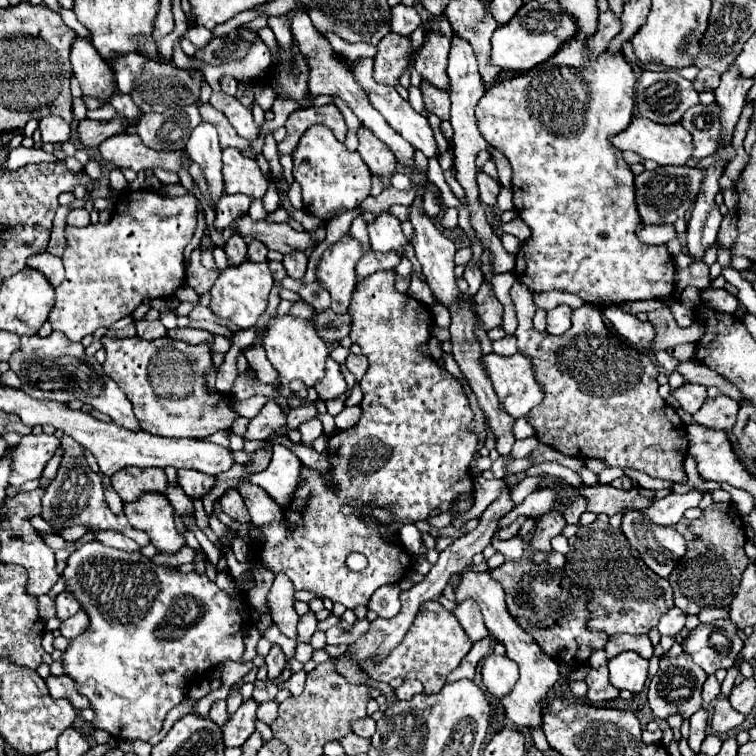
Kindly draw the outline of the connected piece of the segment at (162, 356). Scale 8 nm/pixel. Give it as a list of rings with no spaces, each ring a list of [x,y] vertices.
[[[169,336],[159,340],[143,340],[143,338],[101,338],[103,348],[107,350],[107,360],[103,364],[105,374],[117,382],[117,386],[125,392],[125,396],[133,402],[133,412],[143,430],[157,436],[175,436],[175,438],[207,438],[219,430],[229,430],[231,424],[239,418],[231,404],[225,404],[225,394],[211,390],[207,386],[207,374],[213,368],[211,352],[207,344],[185,344],[173,340]]]

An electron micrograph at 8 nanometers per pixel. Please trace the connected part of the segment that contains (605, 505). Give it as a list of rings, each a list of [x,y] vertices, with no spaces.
[[[611,484],[605,486],[585,486],[577,490],[581,496],[587,498],[587,510],[589,512],[605,512],[607,516],[613,516],[623,510],[643,510],[653,504],[651,498],[641,494],[641,488],[635,484],[629,490],[617,490]]]

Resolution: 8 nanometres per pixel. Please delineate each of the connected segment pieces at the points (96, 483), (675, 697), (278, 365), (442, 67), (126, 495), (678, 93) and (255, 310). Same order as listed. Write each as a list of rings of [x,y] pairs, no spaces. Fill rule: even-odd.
[[[63,436],[61,438],[61,450],[63,450],[63,458],[61,458],[55,480],[49,484],[47,494],[43,496],[43,514],[41,516],[45,520],[49,520],[57,530],[77,526],[77,524],[87,524],[91,530],[119,530],[125,536],[133,538],[139,546],[147,546],[149,538],[145,532],[133,530],[125,516],[115,516],[109,510],[105,496],[103,496],[101,478],[99,478],[99,474],[95,474],[89,468],[85,454],[83,454],[83,446],[77,444],[75,440],[71,440],[71,436]]]
[[[685,652],[677,658],[661,658],[659,672],[651,678],[649,684],[649,706],[653,710],[653,716],[659,720],[667,720],[673,714],[681,714],[683,718],[695,714],[703,704],[701,686],[705,680],[707,680],[707,672],[703,672]]]
[[[291,314],[275,316],[267,326],[265,334],[261,336],[261,346],[265,348],[267,358],[281,376],[281,388],[283,388],[281,396],[289,394],[291,380],[303,380],[307,386],[313,386],[325,374],[325,360],[329,356],[329,350],[327,350],[327,342],[321,336],[317,336],[313,320],[293,318]]]
[[[437,16],[427,28],[425,46],[421,46],[415,60],[415,70],[421,74],[421,78],[445,92],[451,92],[447,80],[447,52],[449,52],[451,36],[453,30],[445,20],[445,16]]]
[[[123,468],[111,476],[113,490],[123,502],[135,502],[145,492],[167,492],[167,476],[163,468]]]
[[[643,70],[637,88],[635,88],[635,106],[637,112],[657,124],[675,124],[683,118],[683,114],[699,104],[699,94],[693,88],[693,82],[683,78],[679,72],[665,70],[665,72],[651,72]]]
[[[243,262],[239,266],[225,268],[211,288],[211,310],[223,318],[231,318],[241,330],[257,324],[257,318],[265,312],[269,302],[269,292],[273,288],[273,278],[267,262]]]

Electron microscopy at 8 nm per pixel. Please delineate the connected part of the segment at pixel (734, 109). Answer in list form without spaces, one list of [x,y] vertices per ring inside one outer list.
[[[731,64],[731,68],[727,68],[727,72],[721,76],[721,84],[715,88],[715,100],[721,106],[721,120],[723,120],[723,128],[725,128],[721,146],[725,146],[733,136],[733,128],[741,116],[745,96],[749,92],[749,88],[753,86],[753,82],[755,82],[755,78],[743,80],[743,76],[739,76],[739,72],[735,72],[735,64]]]

